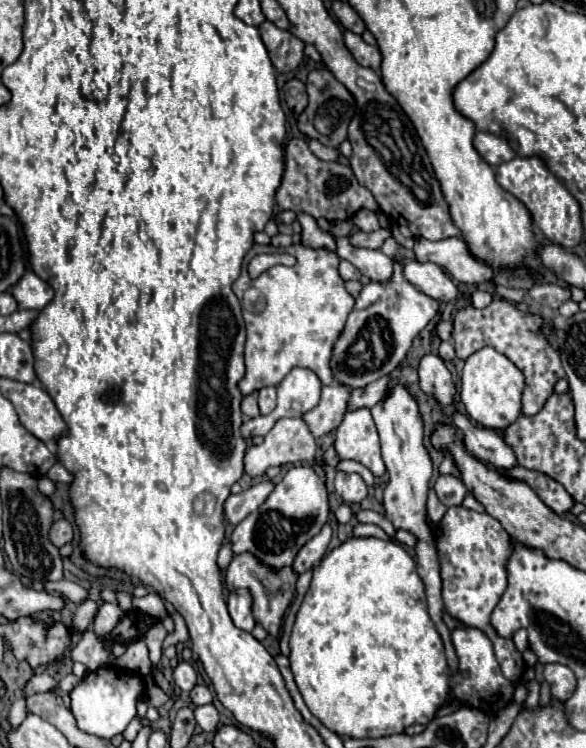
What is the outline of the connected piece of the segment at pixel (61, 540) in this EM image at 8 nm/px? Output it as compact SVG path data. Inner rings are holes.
M57 519L57 521L51 525L49 541L51 541L55 547L61 547L61 545L69 543L71 539L73 539L73 527L71 527L65 519Z

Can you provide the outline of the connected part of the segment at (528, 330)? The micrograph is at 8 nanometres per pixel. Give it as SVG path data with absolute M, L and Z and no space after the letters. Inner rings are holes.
M495 297L493 303L485 309L475 307L463 307L455 315L453 323L453 341L455 341L455 353L459 359L467 359L471 353L493 347L499 353L507 355L523 373L525 373L525 391L523 391L523 413L527 417L537 415L545 401L551 397L555 383L565 377L565 371L561 367L559 353L551 349L547 339L539 333L541 319L535 315L525 315L511 303L507 303L501 297Z

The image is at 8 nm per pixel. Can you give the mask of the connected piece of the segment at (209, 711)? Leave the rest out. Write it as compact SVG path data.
M203 705L203 707L195 707L195 719L201 725L203 731L207 729L215 729L219 725L219 713L213 705Z

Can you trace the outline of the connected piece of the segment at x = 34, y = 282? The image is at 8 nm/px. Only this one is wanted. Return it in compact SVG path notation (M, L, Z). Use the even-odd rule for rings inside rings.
M31 269L25 271L25 275L19 279L19 283L15 283L15 287L11 287L11 295L19 303L19 309L33 311L41 311L53 299L51 287L43 283L43 279L39 279Z

